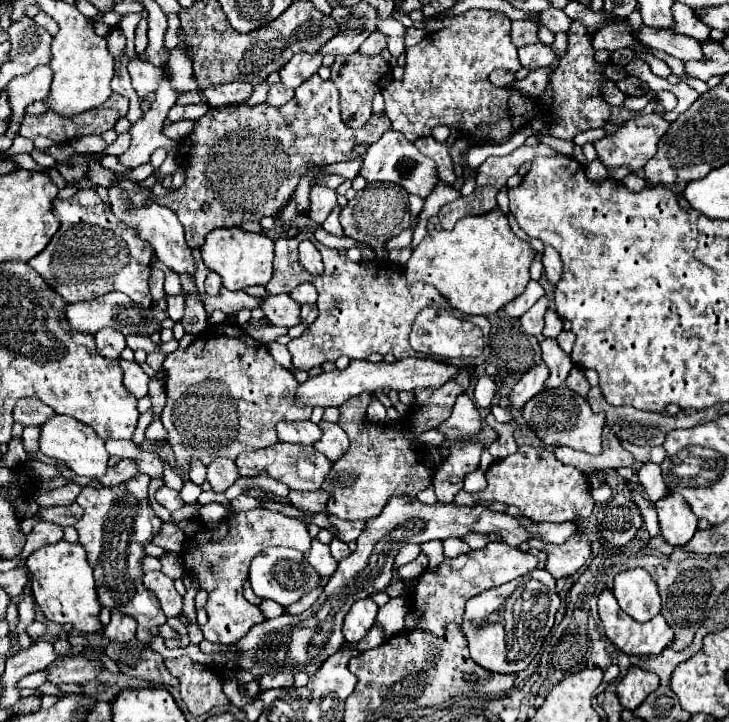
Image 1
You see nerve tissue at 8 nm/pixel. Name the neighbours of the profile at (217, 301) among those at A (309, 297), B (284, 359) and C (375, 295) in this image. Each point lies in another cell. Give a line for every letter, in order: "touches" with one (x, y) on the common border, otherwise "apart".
A: apart
B: apart
C: touches (251, 295)

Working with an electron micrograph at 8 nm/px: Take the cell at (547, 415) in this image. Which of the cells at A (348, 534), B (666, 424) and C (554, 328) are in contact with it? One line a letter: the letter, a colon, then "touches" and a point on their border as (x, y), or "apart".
A: apart
B: touches (594, 411)
C: apart

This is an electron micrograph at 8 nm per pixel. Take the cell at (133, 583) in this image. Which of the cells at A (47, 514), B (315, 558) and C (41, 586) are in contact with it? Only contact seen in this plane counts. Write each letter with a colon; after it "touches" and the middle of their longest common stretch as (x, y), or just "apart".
A: touches (81, 514)
B: apart
C: touches (92, 572)

